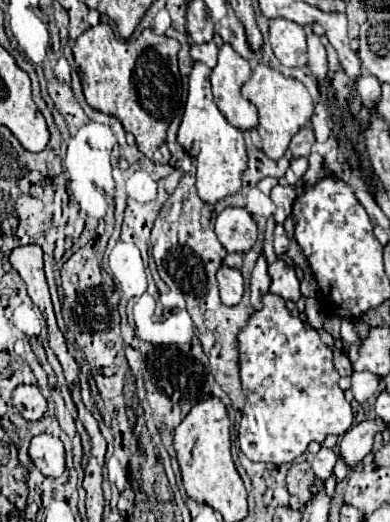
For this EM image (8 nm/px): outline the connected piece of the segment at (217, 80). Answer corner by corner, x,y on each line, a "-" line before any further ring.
231,44
219,48
219,62
211,72
215,104
239,130
257,126
257,108
241,96
241,86
251,78
251,62
241,58

